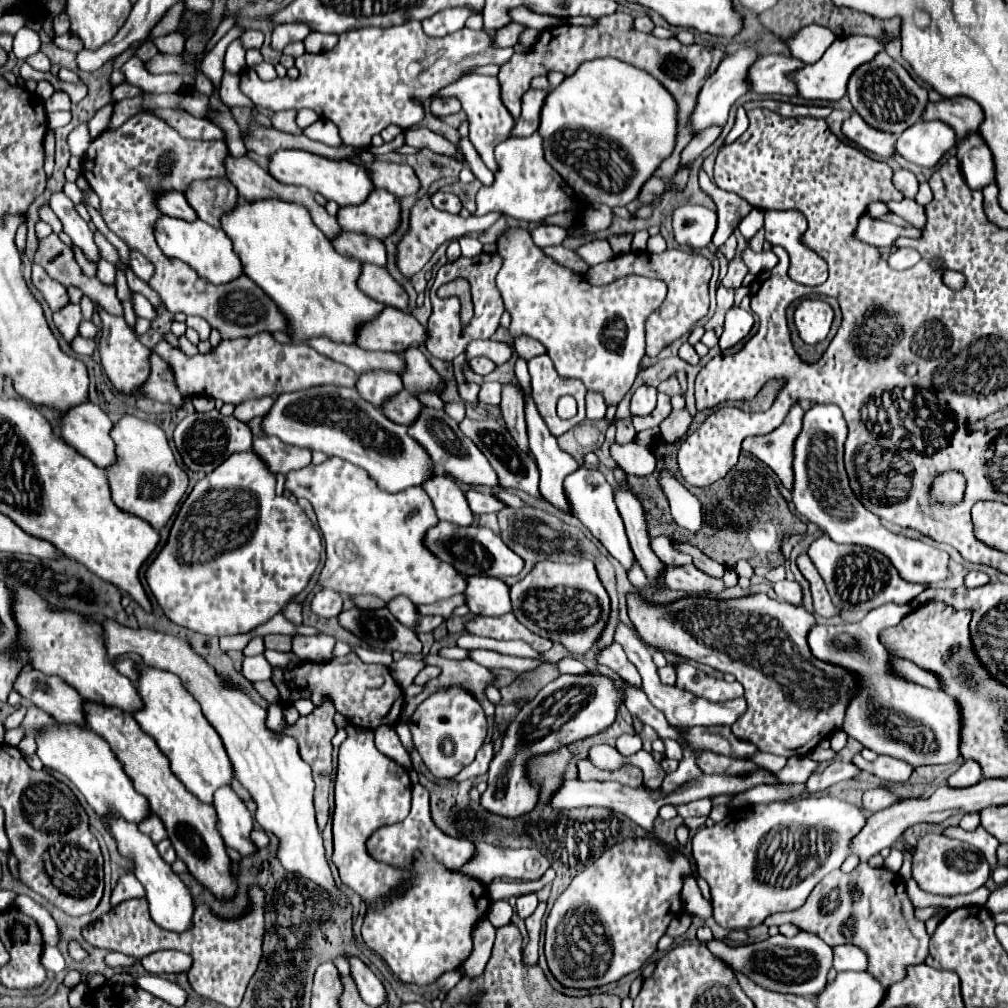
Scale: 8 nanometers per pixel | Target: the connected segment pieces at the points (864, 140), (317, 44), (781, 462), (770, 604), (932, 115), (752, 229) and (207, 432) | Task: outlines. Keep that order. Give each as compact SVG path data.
M853 112L851 118L843 122L843 134L857 146L861 146L877 156L893 158L897 154L897 150L895 150L897 136L871 128L863 118L859 118L857 112Z
M311 32L305 38L305 50L311 54L321 54L331 50L339 42L337 34L325 34L325 32Z
M795 404L779 428L763 436L749 436L743 440L743 450L765 462L787 490L793 490L793 444L801 432L801 426L803 410Z
M629 594L627 604L629 618L647 644L681 654L701 664L709 664L715 670L731 672L743 684L747 714L743 714L731 726L731 730L737 738L751 740L761 752L771 752L785 758L793 754L807 756L821 740L843 728L849 702L859 692L859 678L857 674L843 670L843 666L823 662L811 654L807 636L815 626L815 616L809 614L803 606L773 600L767 594L755 594L737 600L683 598L679 602L667 604L667 608L651 606L639 594Z
M965 96L947 98L947 100L943 98L937 104L929 102L925 108L925 114L923 114L923 120L947 122L955 130L957 140L963 140L971 132L979 132L983 118L985 116L983 116L981 106Z
M753 208L743 220L741 220L741 224L739 224L739 230L741 230L741 234L749 240L759 228L763 226L763 210L757 210L757 208Z
M219 410L195 412L195 414L185 416L177 424L173 440L175 440L175 446L177 446L185 466L195 472L205 472L205 474L215 470L233 452L245 452L253 446L251 428L245 422L237 420L235 416L223 416Z

